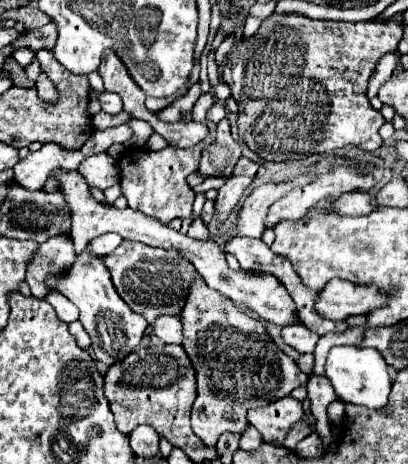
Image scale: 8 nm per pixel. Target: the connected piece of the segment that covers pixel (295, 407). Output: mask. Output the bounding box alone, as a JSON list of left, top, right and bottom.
[248,397,302,445]

